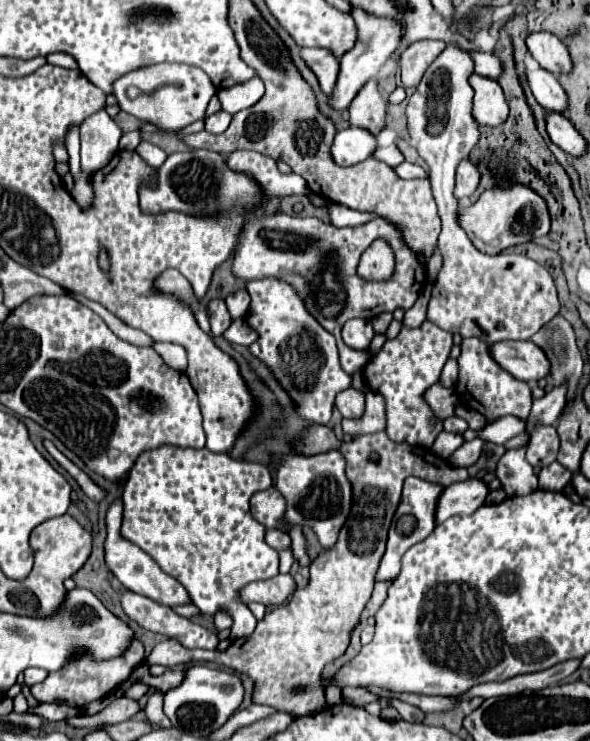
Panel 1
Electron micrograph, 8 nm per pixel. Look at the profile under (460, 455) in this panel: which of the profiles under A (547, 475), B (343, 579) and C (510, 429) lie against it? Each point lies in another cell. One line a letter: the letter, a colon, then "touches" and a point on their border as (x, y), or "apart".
A: apart
B: touches (456, 465)
C: touches (476, 438)

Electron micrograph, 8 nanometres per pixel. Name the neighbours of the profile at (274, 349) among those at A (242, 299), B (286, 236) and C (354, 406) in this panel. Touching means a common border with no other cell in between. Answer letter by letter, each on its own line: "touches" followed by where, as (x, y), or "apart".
A: touches (249, 302)
B: touches (309, 313)
C: touches (338, 393)

